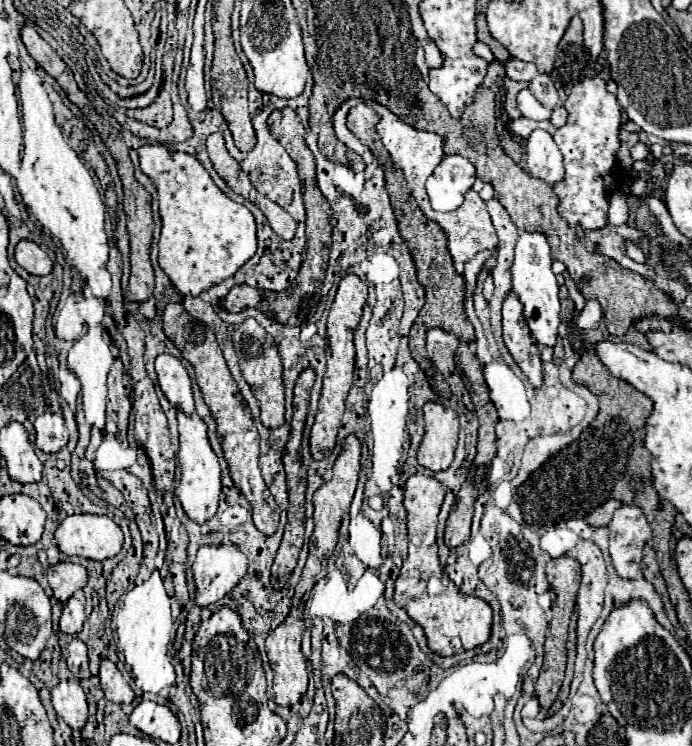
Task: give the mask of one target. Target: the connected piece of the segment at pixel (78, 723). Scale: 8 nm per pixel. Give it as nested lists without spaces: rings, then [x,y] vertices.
[[[59,681],[51,691],[53,709],[71,727],[81,729],[87,721],[87,699],[77,681]]]

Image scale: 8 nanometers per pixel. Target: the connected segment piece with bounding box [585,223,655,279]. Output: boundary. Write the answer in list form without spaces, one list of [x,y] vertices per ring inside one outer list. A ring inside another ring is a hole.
[[[607,223],[603,229],[587,229],[585,233],[585,241],[593,247],[595,253],[601,253],[613,261],[617,261],[619,265],[623,267],[629,267],[631,271],[643,275],[643,277],[649,277],[649,279],[655,279],[655,273],[651,267],[645,267],[645,265],[639,265],[639,263],[633,263],[631,259],[627,261],[625,253],[623,253],[623,241],[625,239],[633,239],[637,241],[641,237],[641,233],[629,225],[623,225],[623,227],[615,227],[611,223]]]

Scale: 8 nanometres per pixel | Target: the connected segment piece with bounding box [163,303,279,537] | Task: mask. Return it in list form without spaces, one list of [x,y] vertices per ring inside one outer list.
[[[169,303],[163,313],[163,331],[165,335],[175,343],[175,347],[181,351],[181,355],[195,367],[197,383],[201,387],[203,399],[207,407],[211,409],[215,421],[217,421],[217,435],[231,471],[233,483],[241,489],[241,493],[251,503],[253,513],[253,525],[267,537],[275,535],[279,525],[279,505],[275,503],[273,495],[269,493],[269,487],[265,485],[261,477],[259,467],[259,433],[253,425],[251,411],[245,409],[243,395],[239,393],[239,387],[235,385],[235,379],[231,377],[231,371],[223,359],[223,353],[219,349],[219,343],[215,343],[215,333],[201,321],[193,319],[181,303]]]

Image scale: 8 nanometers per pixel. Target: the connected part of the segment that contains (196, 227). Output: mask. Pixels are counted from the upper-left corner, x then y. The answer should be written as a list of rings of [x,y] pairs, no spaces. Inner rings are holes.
[[[143,145],[139,149],[141,171],[153,181],[159,193],[159,213],[163,221],[159,237],[159,265],[169,275],[171,283],[181,295],[199,295],[201,291],[211,289],[223,279],[235,275],[235,271],[245,265],[257,249],[257,227],[253,213],[235,201],[231,201],[211,179],[205,167],[197,161],[195,155],[169,151],[165,145]]]

